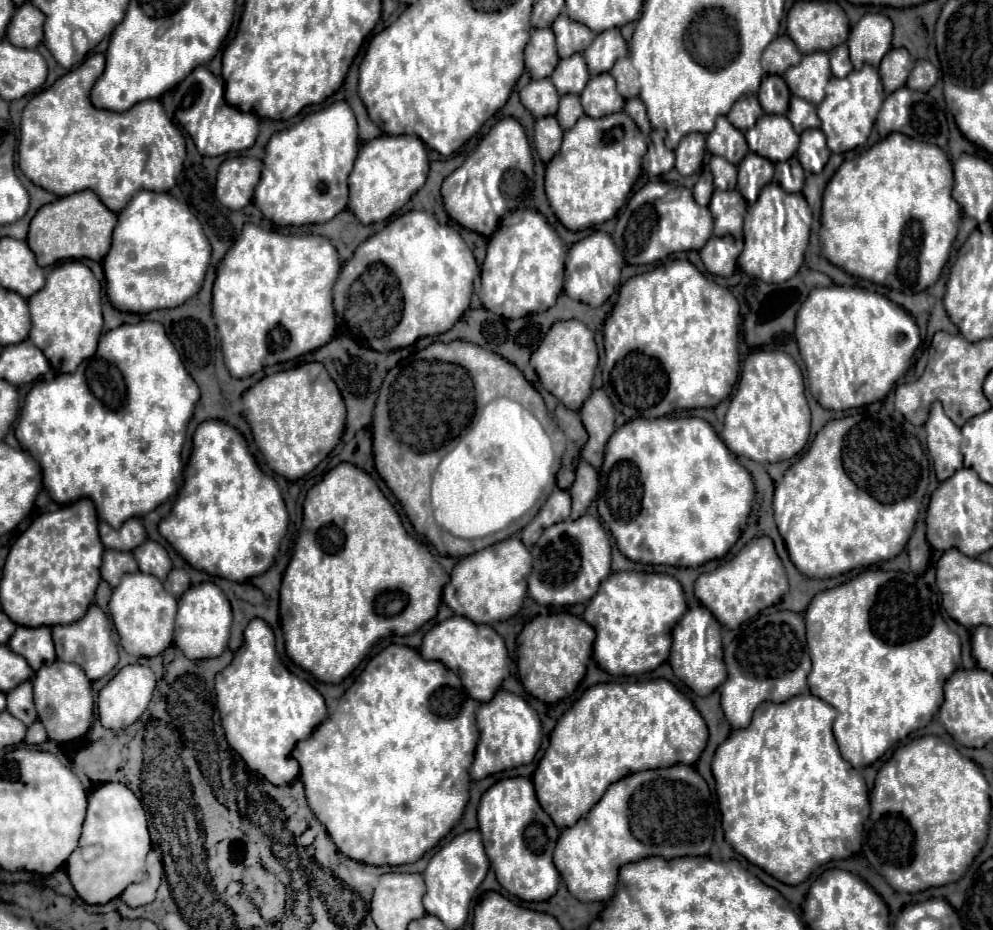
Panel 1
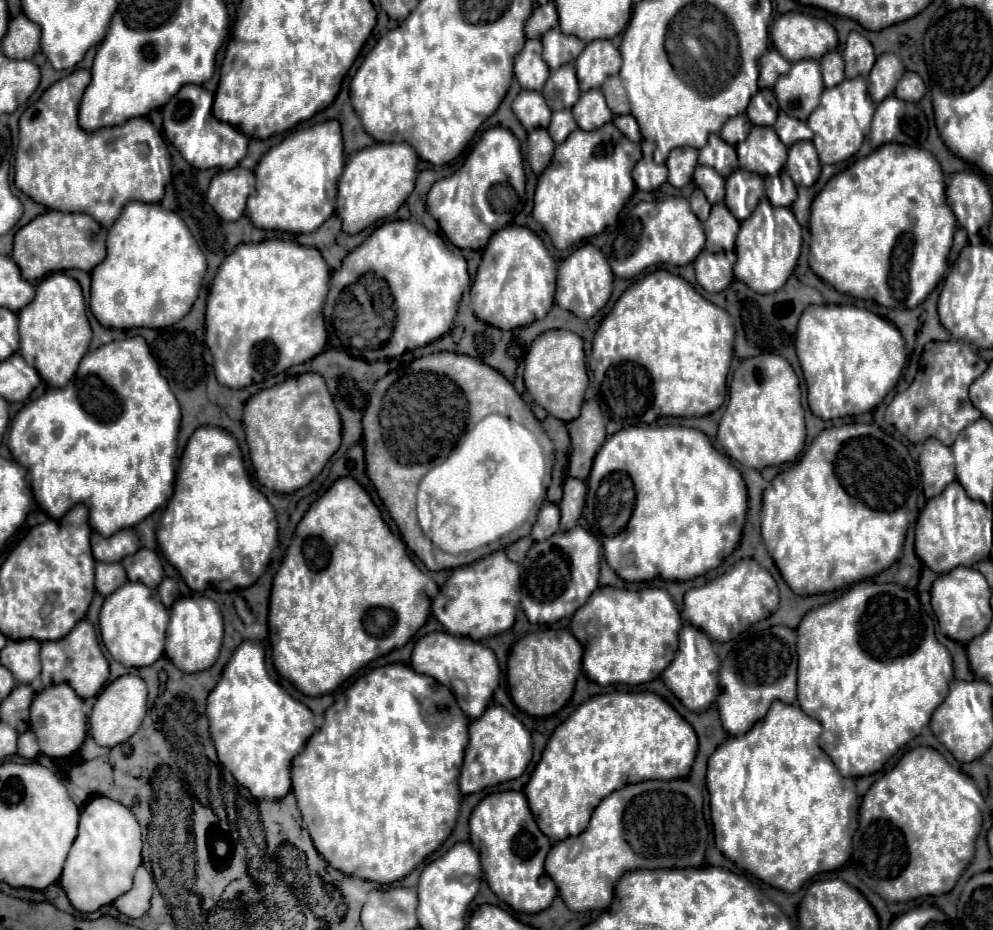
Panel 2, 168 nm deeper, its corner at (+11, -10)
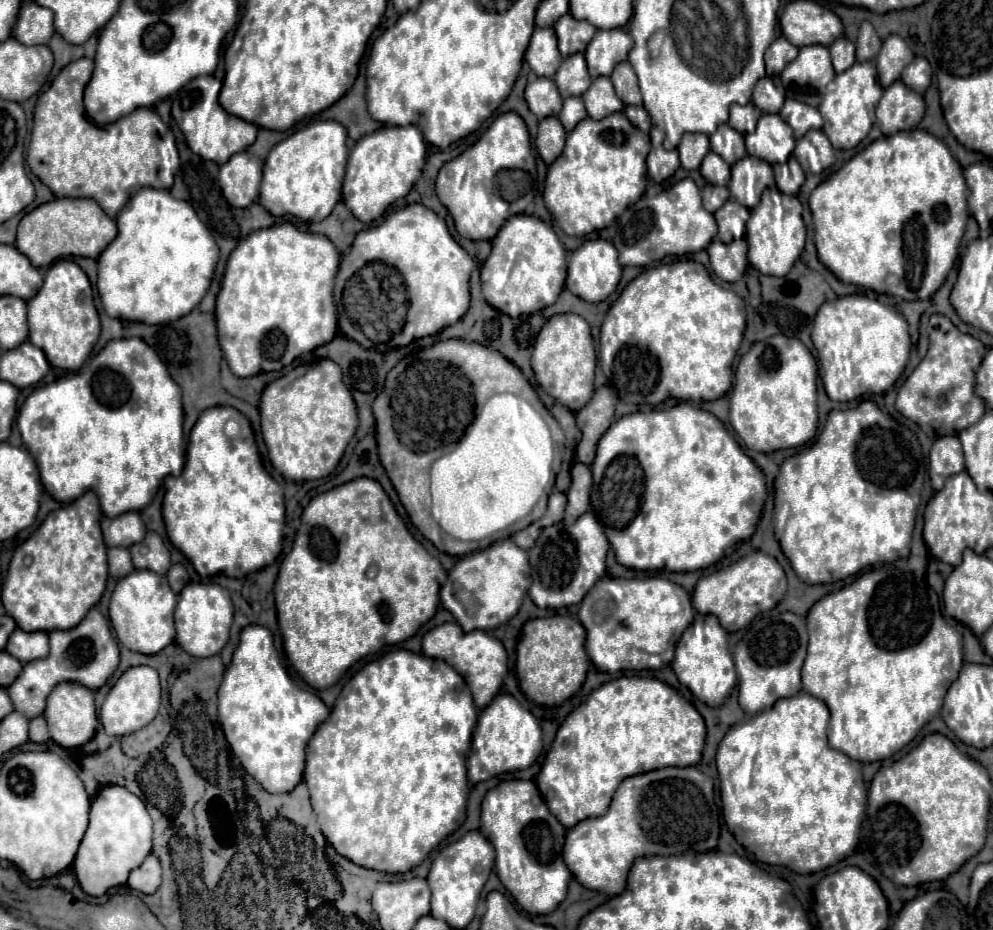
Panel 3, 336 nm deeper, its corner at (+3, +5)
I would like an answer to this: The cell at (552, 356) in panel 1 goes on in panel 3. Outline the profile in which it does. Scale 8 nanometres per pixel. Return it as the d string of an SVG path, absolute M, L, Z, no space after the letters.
M553 315L543 325L531 355L531 367L539 385L545 389L545 393L557 399L557 403L569 407L571 411L579 411L581 407L585 407L595 391L595 365L597 355L589 333L589 323L581 315Z

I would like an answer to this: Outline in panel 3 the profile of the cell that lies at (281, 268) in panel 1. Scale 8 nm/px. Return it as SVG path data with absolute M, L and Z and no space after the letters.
M291 223L253 231L239 241L227 261L221 291L217 295L219 343L225 361L237 377L279 371L299 355L309 353L335 337L337 313L333 303L333 279L339 269L339 259L339 251L325 235L299 231Z

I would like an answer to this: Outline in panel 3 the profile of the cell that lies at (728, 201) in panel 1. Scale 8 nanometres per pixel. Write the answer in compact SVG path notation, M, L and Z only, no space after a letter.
M729 199L719 211L715 211L715 219L719 225L719 239L723 243L731 243L733 239L741 239L745 235L745 223L749 217L749 209L739 205L735 199Z

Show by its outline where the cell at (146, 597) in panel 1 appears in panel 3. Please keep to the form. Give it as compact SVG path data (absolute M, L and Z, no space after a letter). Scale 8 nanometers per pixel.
M133 571L127 577L117 581L117 587L111 595L109 617L115 627L117 639L131 651L137 653L159 653L175 639L173 627L173 609L177 605L177 595L167 585L165 577L159 577L151 571Z

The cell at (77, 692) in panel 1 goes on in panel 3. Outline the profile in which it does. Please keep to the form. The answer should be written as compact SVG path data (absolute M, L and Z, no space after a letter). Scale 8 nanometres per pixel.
M59 683L51 695L47 697L47 709L45 709L45 719L49 725L51 739L61 745L61 747L81 747L85 745L93 735L97 727L97 715L95 715L95 701L93 701L93 691L79 685L79 683Z

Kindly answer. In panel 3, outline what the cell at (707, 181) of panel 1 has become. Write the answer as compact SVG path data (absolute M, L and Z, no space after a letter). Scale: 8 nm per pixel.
M705 185L703 189L703 207L709 213L715 213L715 209L719 209L725 201L729 199L729 189L727 187L715 187L715 185Z

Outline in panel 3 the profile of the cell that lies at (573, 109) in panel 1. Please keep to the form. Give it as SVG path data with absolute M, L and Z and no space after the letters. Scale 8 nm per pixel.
M569 97L569 99L563 101L563 109L559 113L559 121L563 123L567 133L585 117L587 117L587 111L585 111L585 105L583 105L581 97Z

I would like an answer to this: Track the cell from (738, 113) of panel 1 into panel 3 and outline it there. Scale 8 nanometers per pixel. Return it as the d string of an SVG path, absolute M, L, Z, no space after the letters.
M747 103L747 105L731 105L731 117L729 117L729 125L747 135L747 133L753 133L755 131L755 125L757 125L757 119L761 117L763 113L759 109L755 109L753 103Z

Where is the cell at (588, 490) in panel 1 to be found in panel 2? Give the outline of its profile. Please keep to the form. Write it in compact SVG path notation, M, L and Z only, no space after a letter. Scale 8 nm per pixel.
M567 478L563 488L563 500L559 502L561 508L561 530L571 530L577 526L577 520L585 506L587 486L583 480Z

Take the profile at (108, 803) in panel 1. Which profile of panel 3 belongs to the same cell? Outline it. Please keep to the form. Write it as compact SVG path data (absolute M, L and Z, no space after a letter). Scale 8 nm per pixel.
M107 785L91 803L89 827L79 845L73 869L87 895L101 897L109 887L127 883L127 877L151 853L151 817L143 801L125 787Z

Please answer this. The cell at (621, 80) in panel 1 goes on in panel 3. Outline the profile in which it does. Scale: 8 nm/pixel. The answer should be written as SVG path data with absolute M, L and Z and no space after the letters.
M627 61L619 63L611 75L611 81L615 85L615 93L617 97L625 103L625 105L641 105L641 93L639 93L639 83L635 77L635 71L631 69L631 65Z

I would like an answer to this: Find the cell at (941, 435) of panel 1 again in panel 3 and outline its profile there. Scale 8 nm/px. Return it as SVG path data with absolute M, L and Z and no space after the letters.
M955 435L939 437L931 447L929 459L929 479L935 491L943 489L943 483L949 475L961 473L965 469L961 441Z

